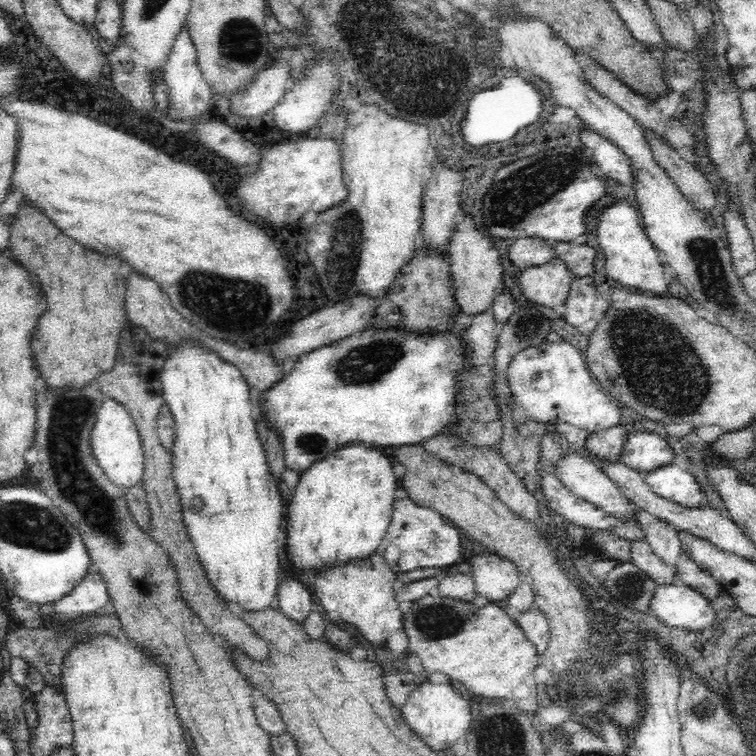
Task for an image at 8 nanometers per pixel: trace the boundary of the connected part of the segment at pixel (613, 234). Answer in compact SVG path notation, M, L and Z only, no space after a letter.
M621 201L604 209L597 218L597 240L606 256L607 274L624 286L646 290L648 294L664 294L670 285L664 278L664 264L658 245L646 234L646 227L640 224L640 212L628 202Z

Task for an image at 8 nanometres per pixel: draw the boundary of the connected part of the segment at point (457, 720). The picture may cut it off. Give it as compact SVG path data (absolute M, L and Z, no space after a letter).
M422 680L406 696L402 712L411 730L424 737L424 741L428 741L434 749L452 747L470 728L470 702L466 700L465 693L454 689L452 683L432 684L430 680Z

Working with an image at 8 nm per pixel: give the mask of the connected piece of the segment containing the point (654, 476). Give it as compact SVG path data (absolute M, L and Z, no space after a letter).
M674 464L648 473L647 480L656 494L681 506L702 508L708 502L706 492L693 474Z

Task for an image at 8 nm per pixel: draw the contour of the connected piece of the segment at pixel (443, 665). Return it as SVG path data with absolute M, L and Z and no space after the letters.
M424 595L420 600L416 600L413 602L410 610L404 614L404 624L403 624L406 634L409 640L409 646L406 651L406 655L410 653L416 653L417 656L420 657L421 662L426 669L427 672L442 672L446 674L451 682L455 680L460 680L460 683L463 683L467 688L467 693L472 693L476 695L481 695L484 697L488 697L494 700L514 700L514 702L522 702L522 706L520 708L524 708L524 706L528 706L528 708L532 708L532 706L536 706L536 694L538 694L538 682L536 681L536 676L534 675L534 670L538 668L538 665L541 664L541 656L538 653L538 647L528 639L526 636L526 632L524 629L520 627L518 621L512 620L506 611L506 606L502 602L497 601L488 601L484 606L476 606L472 601L466 601L464 599L455 599L449 596L430 596Z

